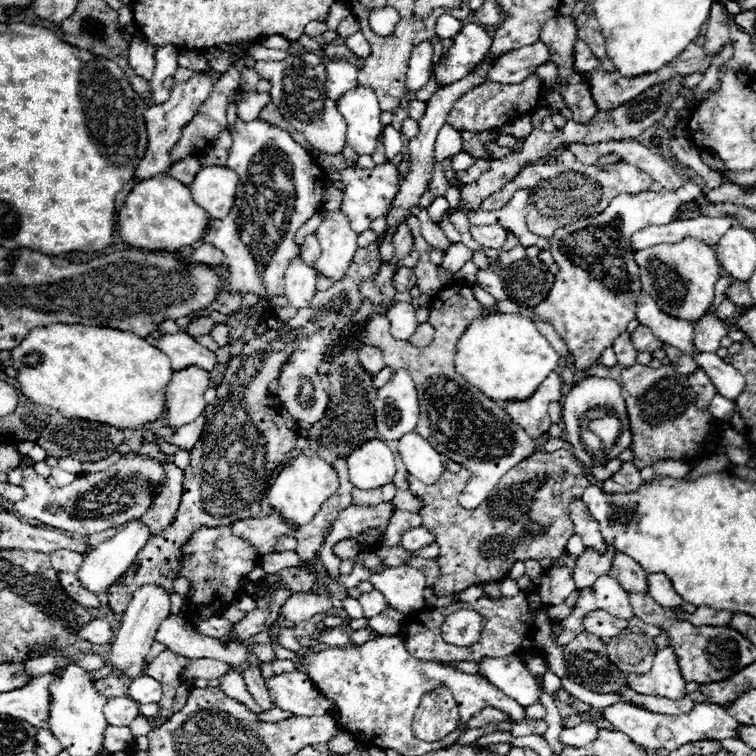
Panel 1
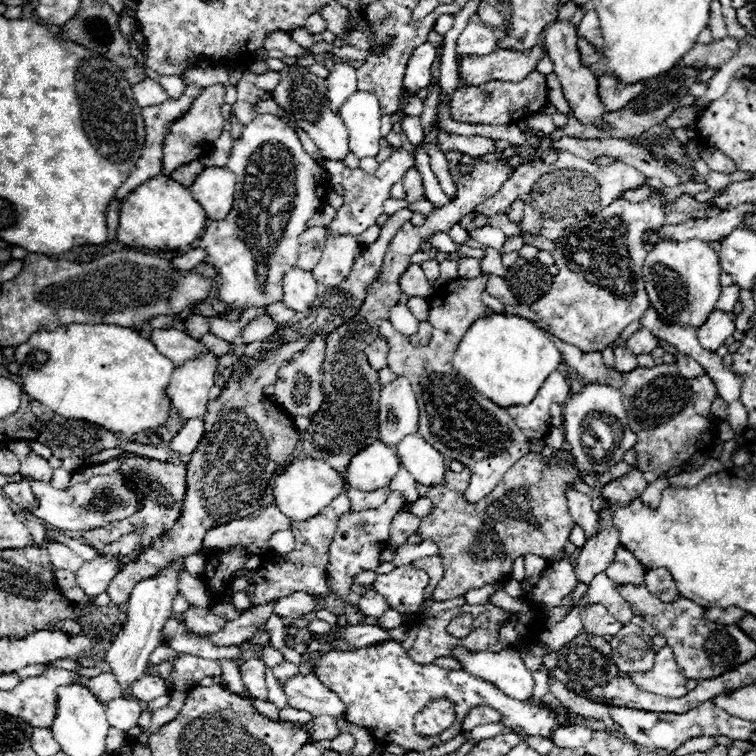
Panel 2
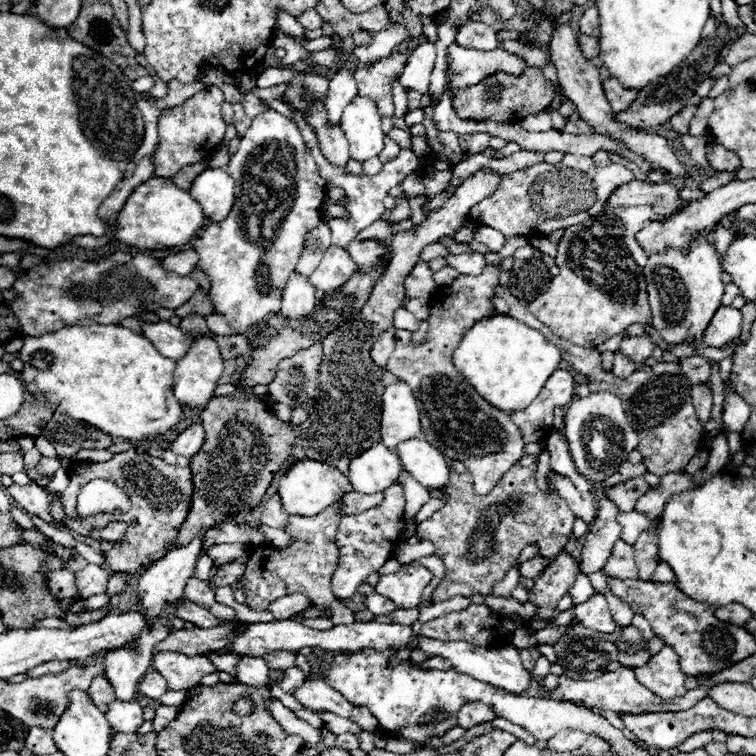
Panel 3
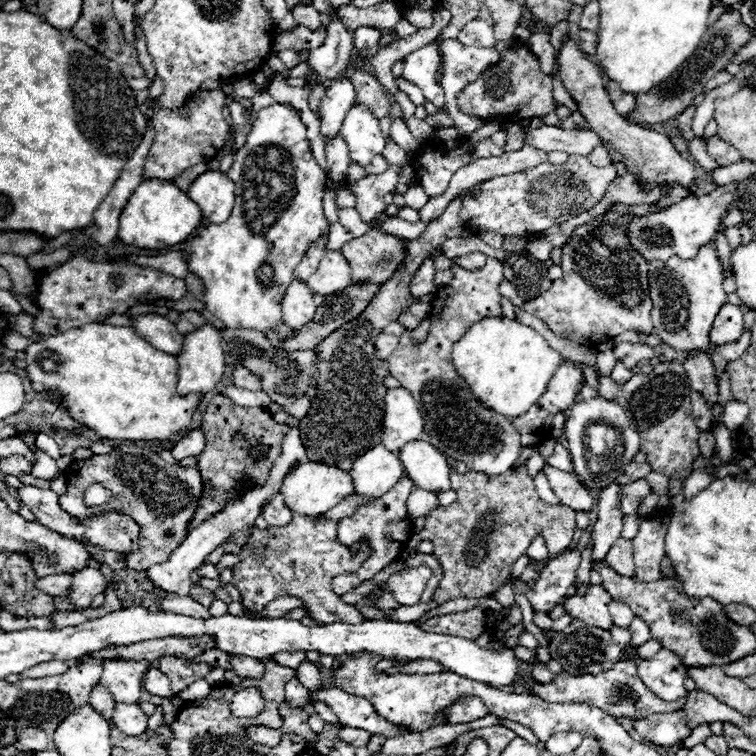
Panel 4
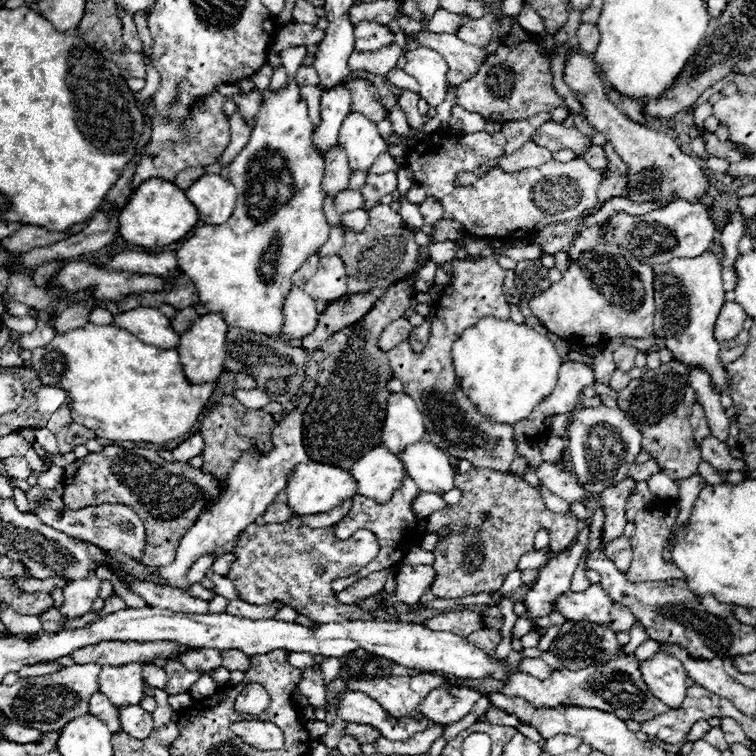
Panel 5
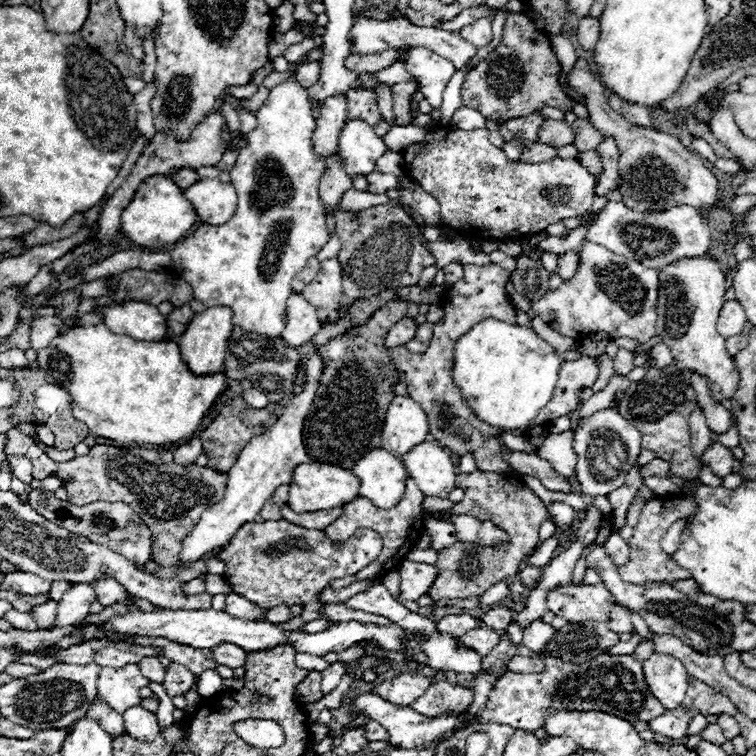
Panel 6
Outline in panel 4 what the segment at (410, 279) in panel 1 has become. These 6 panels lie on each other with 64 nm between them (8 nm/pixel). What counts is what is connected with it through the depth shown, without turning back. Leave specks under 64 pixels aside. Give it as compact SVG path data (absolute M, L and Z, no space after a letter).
M428 258L414 274L412 278L412 284L410 284L410 294L412 296L424 296L424 294L430 294L436 290L436 284L434 284L434 274L436 274L436 268L434 268L434 262Z

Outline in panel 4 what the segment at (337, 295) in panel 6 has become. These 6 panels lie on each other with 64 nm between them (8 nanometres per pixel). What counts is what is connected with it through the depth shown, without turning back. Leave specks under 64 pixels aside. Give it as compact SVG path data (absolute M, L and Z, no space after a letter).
M340 250L326 252L318 270L306 282L308 290L318 296L342 292L350 286L350 266Z

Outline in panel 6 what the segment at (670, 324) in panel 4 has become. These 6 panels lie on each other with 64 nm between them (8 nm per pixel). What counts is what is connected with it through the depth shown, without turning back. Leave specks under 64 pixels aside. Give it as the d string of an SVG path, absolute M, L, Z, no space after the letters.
M684 258L666 264L660 270L658 294L658 336L674 354L674 364L708 378L712 398L718 402L732 400L738 390L740 372L726 350L726 338L716 330L718 312L724 304L726 278L718 262L710 258Z

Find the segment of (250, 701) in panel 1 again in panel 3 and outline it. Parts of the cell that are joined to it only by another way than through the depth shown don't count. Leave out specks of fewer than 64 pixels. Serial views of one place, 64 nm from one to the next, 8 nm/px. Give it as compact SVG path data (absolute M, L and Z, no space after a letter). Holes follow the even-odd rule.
M210 654L208 658L214 662L218 670L236 676L236 660L238 660L236 654ZM270 700L268 706L270 706L272 716L274 716L274 718L278 720L278 724L284 728L284 732L296 734L296 736L304 738L306 746L310 746L310 748L316 746L316 742L320 740L320 732L318 732L316 728L312 728L308 722L300 720L300 718L294 714L294 710L282 706L282 702L278 702L278 700Z

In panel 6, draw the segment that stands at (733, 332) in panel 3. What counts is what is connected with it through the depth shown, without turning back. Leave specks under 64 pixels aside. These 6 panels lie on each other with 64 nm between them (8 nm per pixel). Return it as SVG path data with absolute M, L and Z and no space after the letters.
M726 300L718 318L718 332L724 338L730 338L730 336L740 334L744 324L746 324L746 312L742 304L738 300Z

